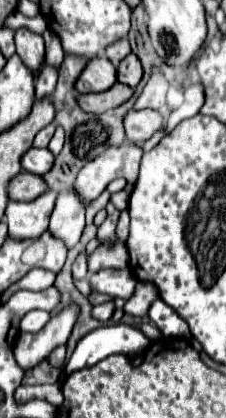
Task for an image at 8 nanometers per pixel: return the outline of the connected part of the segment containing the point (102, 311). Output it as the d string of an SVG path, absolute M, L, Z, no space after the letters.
M114 301L102 303L102 305L96 305L96 307L92 309L92 315L94 315L96 319L100 319L100 321L110 321L114 309L116 309L116 307L114 307Z

